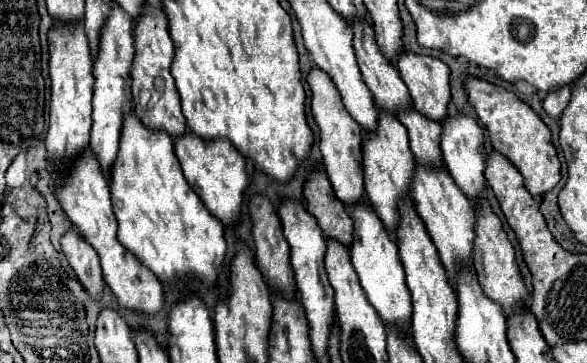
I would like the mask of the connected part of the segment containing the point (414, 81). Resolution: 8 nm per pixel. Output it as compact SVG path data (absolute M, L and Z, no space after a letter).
M401 53L397 69L411 91L415 109L431 121L445 121L449 117L447 105L451 101L449 67L435 57Z

